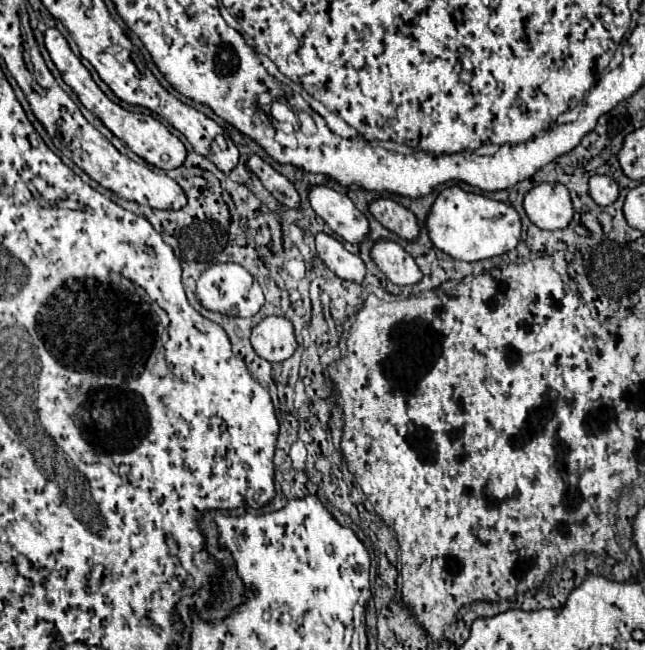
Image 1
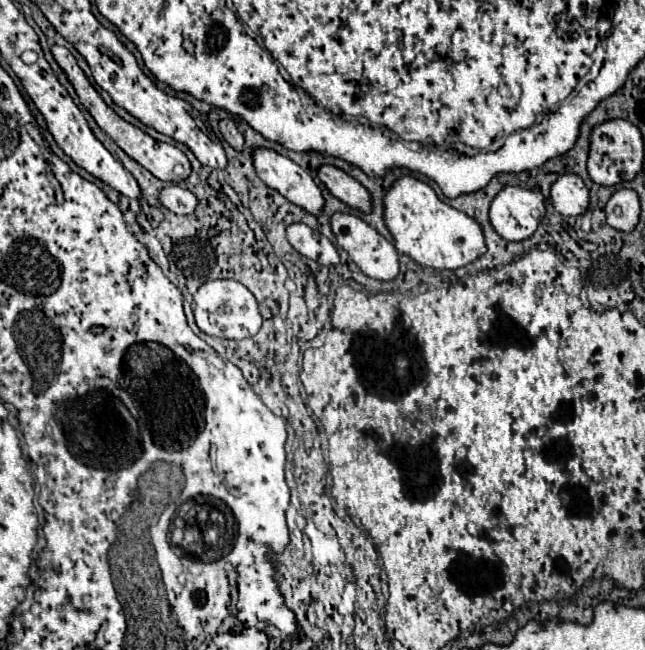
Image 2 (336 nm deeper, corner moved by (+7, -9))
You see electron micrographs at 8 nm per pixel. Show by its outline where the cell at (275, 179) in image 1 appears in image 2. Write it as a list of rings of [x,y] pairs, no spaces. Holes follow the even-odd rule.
[[[230,117],[220,121],[220,133],[236,151],[240,151],[244,147],[244,135],[238,131],[238,125]]]

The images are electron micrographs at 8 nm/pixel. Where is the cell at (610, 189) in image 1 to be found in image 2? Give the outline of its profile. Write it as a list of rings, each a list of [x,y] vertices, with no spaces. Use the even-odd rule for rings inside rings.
[[[574,173],[560,175],[554,181],[550,187],[550,201],[560,215],[582,215],[590,203],[584,181]]]

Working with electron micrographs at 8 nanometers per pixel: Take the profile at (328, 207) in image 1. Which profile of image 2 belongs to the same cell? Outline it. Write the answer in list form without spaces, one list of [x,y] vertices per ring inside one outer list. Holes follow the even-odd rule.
[[[256,147],[252,151],[252,161],[254,161],[254,169],[258,177],[268,187],[272,187],[280,195],[284,195],[288,201],[292,201],[294,205],[302,207],[304,211],[312,215],[318,215],[322,211],[324,199],[322,199],[318,185],[292,159],[272,149]]]

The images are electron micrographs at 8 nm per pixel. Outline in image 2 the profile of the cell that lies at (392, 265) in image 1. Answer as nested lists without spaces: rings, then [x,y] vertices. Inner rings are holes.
[[[334,213],[330,217],[330,229],[336,237],[336,243],[350,255],[350,259],[362,269],[364,275],[378,279],[378,281],[390,281],[398,275],[398,251],[396,251],[396,247],[390,241],[386,241],[366,221],[362,221],[356,215],[350,215],[350,213]]]

